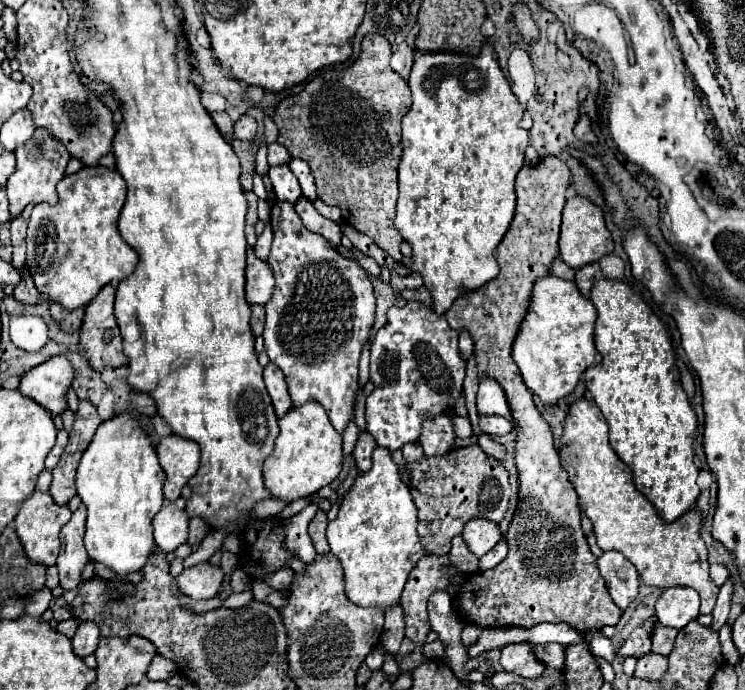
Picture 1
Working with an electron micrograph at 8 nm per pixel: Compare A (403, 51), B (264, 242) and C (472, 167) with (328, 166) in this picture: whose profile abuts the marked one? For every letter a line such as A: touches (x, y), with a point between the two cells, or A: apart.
A: touches (393, 69)
B: apart
C: touches (399, 162)

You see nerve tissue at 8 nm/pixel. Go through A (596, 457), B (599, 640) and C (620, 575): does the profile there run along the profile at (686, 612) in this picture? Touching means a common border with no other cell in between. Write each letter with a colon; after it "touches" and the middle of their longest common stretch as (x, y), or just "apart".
A: touches (692, 589)
B: apart
C: apart

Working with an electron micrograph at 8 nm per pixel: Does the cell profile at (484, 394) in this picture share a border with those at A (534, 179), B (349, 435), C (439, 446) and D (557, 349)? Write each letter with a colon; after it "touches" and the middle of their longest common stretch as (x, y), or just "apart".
A: touches (502, 391)
B: apart
C: apart
D: apart

